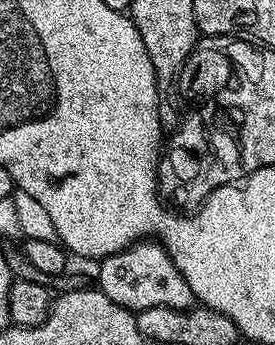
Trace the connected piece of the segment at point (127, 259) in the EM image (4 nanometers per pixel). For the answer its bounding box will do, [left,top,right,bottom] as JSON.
[97,241,196,312]

